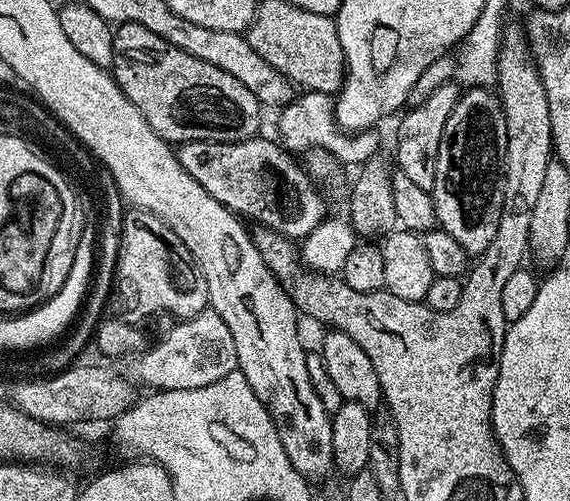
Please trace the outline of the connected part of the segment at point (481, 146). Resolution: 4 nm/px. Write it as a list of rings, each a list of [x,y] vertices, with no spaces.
[[[471,87],[463,90],[456,101],[456,109],[444,125],[444,137],[440,137],[440,153],[436,157],[436,185],[432,196],[435,205],[437,226],[448,232],[460,245],[464,245],[467,256],[477,257],[492,242],[500,225],[500,205],[504,205],[504,153],[506,152],[506,126],[504,109],[497,94],[489,87]]]

